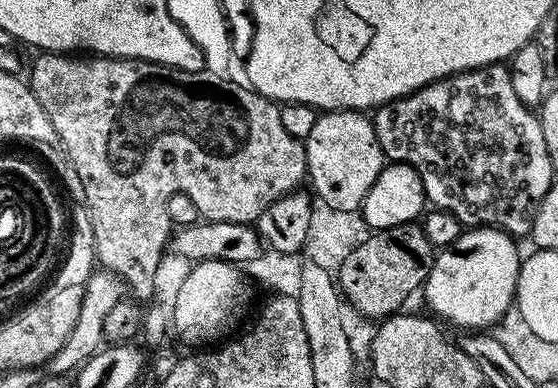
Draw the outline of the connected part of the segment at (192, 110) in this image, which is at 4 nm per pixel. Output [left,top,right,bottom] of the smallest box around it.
[27,55,306,300]

